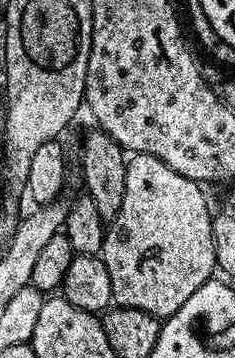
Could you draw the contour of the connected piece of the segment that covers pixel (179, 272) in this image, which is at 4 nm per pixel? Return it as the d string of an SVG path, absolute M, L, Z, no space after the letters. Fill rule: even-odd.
M132 154L126 160L127 187L123 191L123 207L119 215L108 222L99 254L101 262L111 275L111 291L117 305L135 307L159 318L171 316L203 283L214 276L217 269L215 243L213 242L213 213L205 202L205 193L198 182L171 171L167 163L155 159L155 155Z

